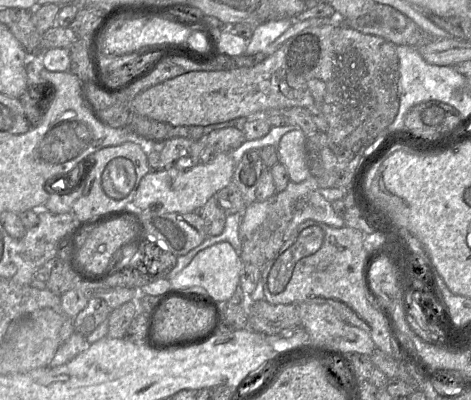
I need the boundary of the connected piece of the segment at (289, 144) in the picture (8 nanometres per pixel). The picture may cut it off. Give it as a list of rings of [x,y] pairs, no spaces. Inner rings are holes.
[[[301,129],[284,134],[277,149],[279,162],[287,169],[290,181],[300,183],[310,177],[306,159],[306,135]]]

